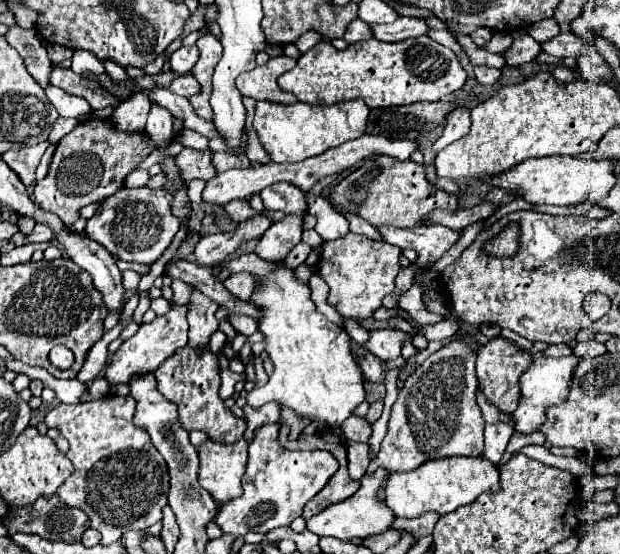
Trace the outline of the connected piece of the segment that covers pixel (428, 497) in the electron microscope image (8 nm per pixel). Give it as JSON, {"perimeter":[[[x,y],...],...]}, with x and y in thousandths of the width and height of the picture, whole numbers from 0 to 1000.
{"perimeter":[[[716,825],[697,829],[697,836],[684,836],[665,854],[629,854],[623,868],[623,912],[639,926],[639,933],[674,933],[690,922],[703,922],[710,933],[735,922],[745,912],[765,908],[777,890],[800,890],[806,883],[803,872],[803,843],[787,836],[781,825]]]}

